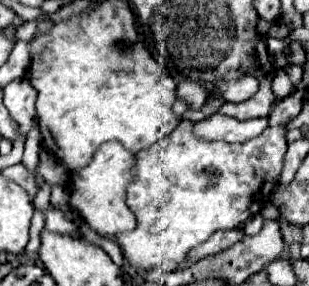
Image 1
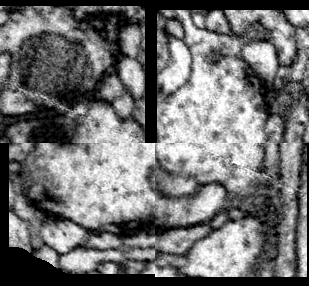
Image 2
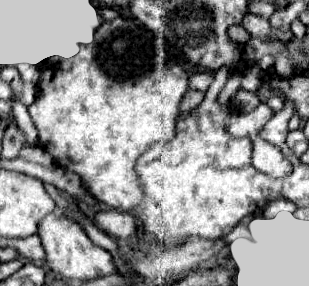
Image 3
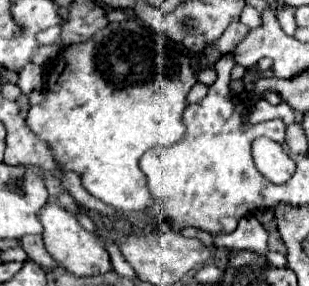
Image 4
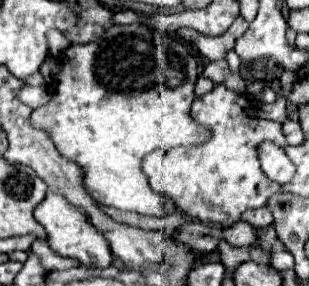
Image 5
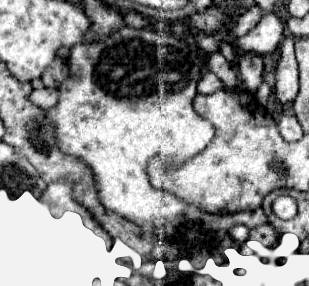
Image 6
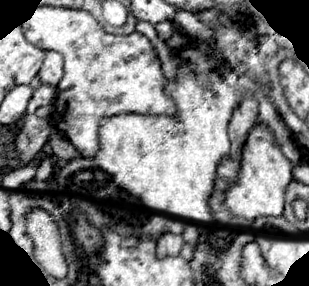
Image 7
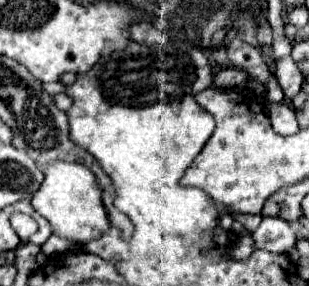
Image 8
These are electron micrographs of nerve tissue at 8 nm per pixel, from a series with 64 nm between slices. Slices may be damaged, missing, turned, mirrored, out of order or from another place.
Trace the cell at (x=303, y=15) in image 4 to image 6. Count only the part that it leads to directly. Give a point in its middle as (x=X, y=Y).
(x=307, y=26)

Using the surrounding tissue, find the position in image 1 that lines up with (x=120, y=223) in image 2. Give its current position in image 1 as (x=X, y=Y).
(x=53, y=140)

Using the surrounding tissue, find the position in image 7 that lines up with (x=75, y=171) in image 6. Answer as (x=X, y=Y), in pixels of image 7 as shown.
(x=227, y=200)

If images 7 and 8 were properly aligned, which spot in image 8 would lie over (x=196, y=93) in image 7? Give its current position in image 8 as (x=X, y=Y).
(x=172, y=216)

